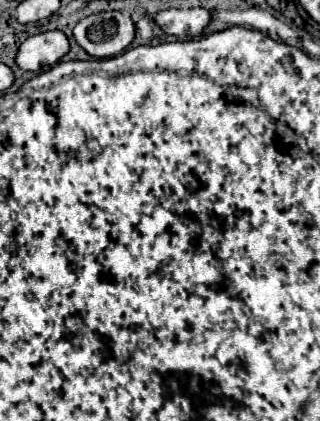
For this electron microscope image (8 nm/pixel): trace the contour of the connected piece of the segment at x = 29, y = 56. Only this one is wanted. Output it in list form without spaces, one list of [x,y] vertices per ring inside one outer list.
[[[44,32],[30,36],[18,50],[18,66],[22,70],[42,70],[46,66],[54,66],[64,54],[68,54],[70,42],[64,32]]]

